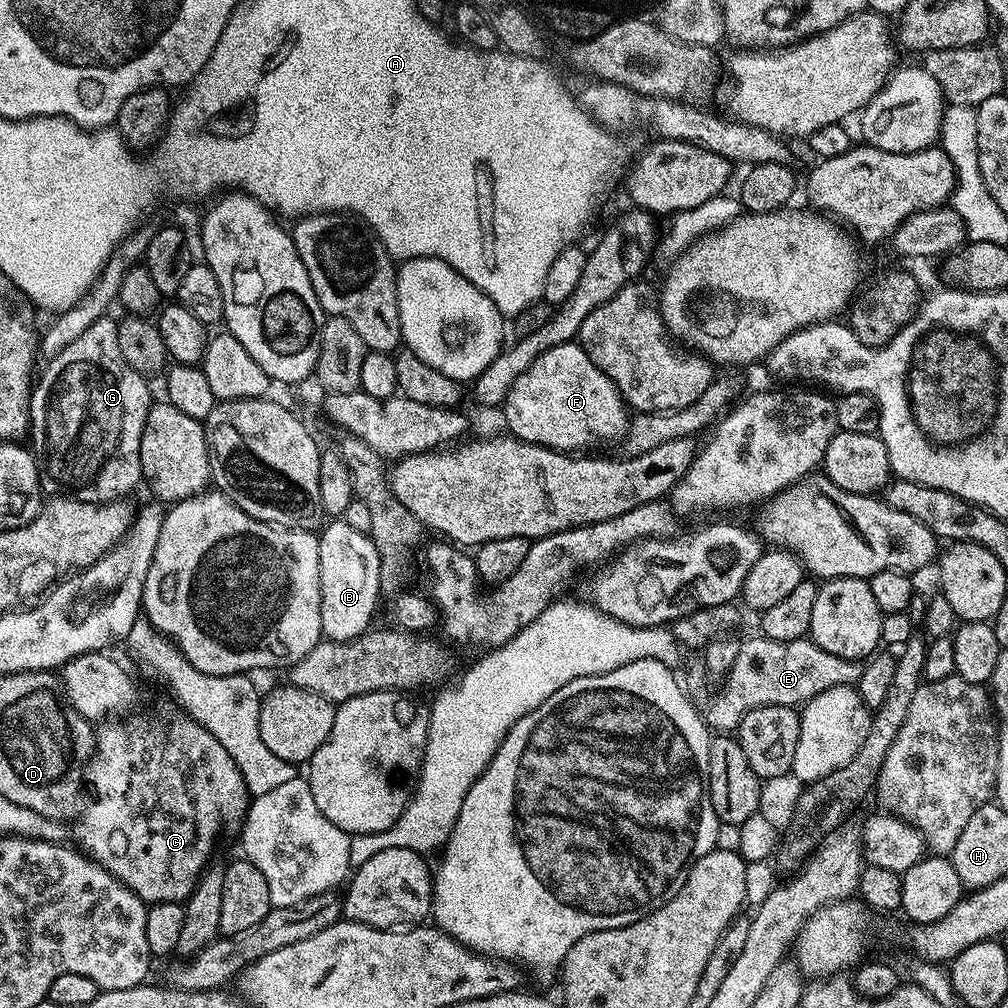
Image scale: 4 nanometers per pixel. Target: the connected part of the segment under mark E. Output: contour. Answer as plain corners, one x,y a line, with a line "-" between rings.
756,634
753,640
740,644
734,666
723,677
724,685
702,704
704,723
717,733
731,733
739,729
745,714
758,706
803,706
824,690
859,683
862,669
859,661
829,654
810,638
778,642

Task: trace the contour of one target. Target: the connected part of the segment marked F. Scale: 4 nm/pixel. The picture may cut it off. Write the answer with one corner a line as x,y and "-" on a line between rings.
578,342
554,346
554,350
546,350
546,354
538,354
538,358
530,364
530,370
520,374
514,382
514,386
510,386
502,405
502,411
504,411
504,420
508,423
507,431
511,435
531,444
540,444
543,448
555,448
557,452
569,454
580,454
585,450
592,450
588,448
594,447
595,444
608,444
611,440
623,441
624,435
628,433
630,423
630,409
621,398
620,391
616,389
614,382
610,382
610,378
606,378
606,374
602,374
602,370
598,370
598,366
594,366
594,362
590,362
590,354
586,354
586,350

